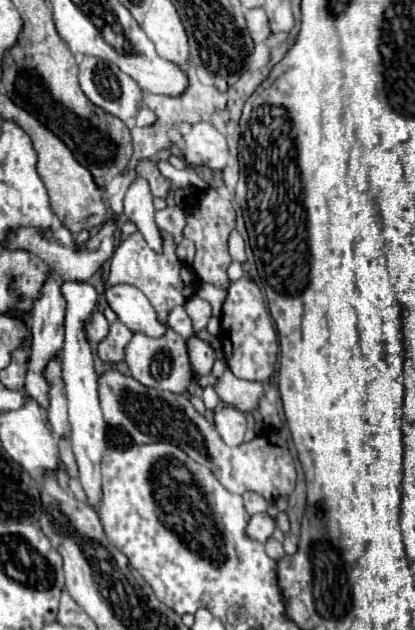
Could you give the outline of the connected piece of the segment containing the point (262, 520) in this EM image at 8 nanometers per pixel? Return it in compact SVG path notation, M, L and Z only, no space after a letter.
M269 514L251 516L249 526L247 526L247 534L253 540L259 540L261 544L265 544L273 536L273 530L275 530L275 520Z

